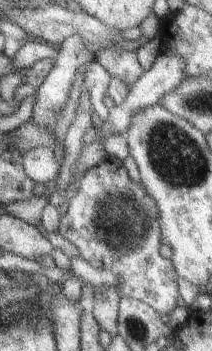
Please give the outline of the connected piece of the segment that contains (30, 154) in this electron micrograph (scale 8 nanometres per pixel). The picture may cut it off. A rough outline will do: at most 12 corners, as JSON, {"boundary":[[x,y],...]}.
{"boundary":[[52,149],[21,153],[23,172],[32,183],[47,183],[59,169]]}

